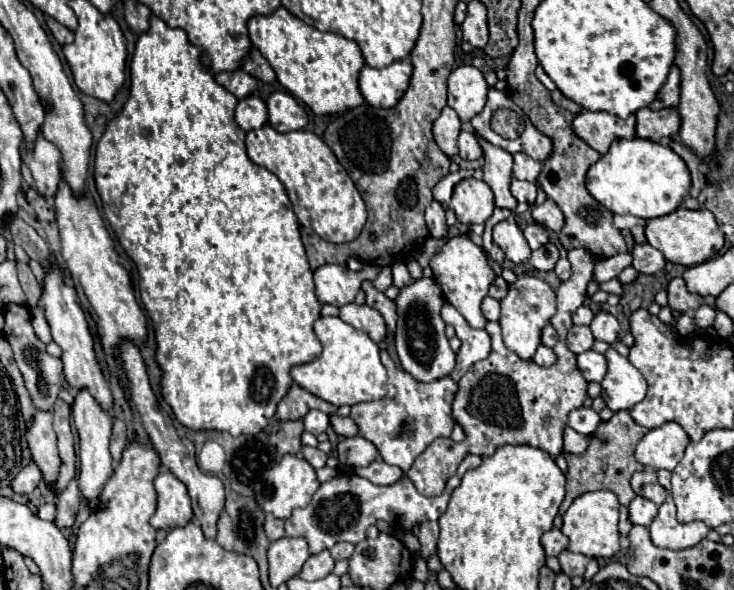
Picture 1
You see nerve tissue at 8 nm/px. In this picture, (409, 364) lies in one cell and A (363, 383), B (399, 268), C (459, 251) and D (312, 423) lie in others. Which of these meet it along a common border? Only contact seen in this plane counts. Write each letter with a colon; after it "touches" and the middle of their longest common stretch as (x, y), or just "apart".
A: apart
B: touches (407, 284)
C: touches (440, 288)
D: apart

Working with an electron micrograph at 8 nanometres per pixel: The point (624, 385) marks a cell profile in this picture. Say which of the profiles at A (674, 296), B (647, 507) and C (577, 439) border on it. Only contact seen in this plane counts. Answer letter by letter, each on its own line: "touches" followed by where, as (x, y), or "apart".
A: apart
B: apart
C: apart

